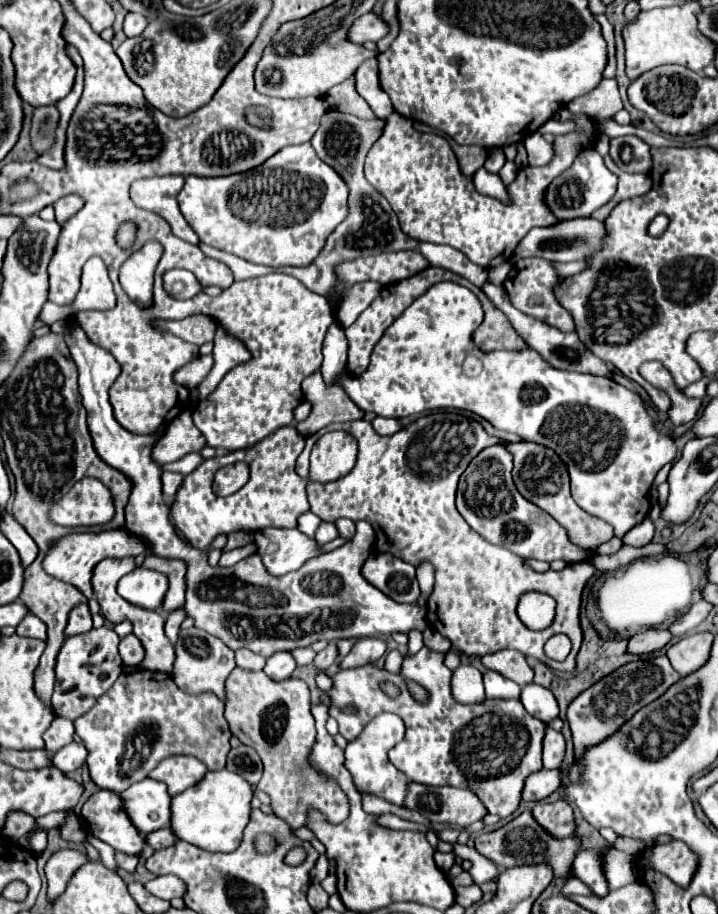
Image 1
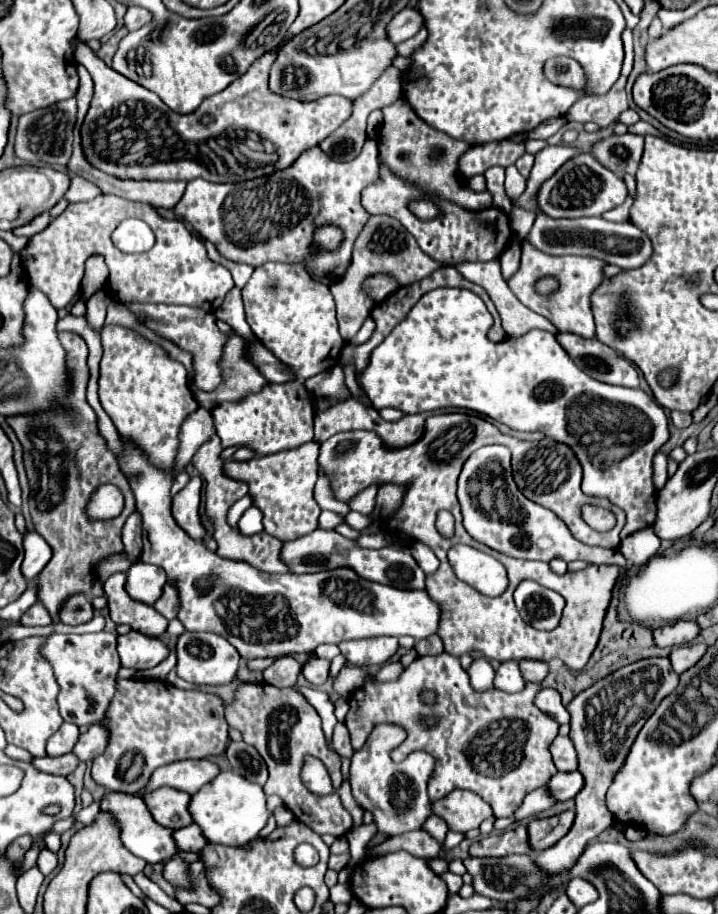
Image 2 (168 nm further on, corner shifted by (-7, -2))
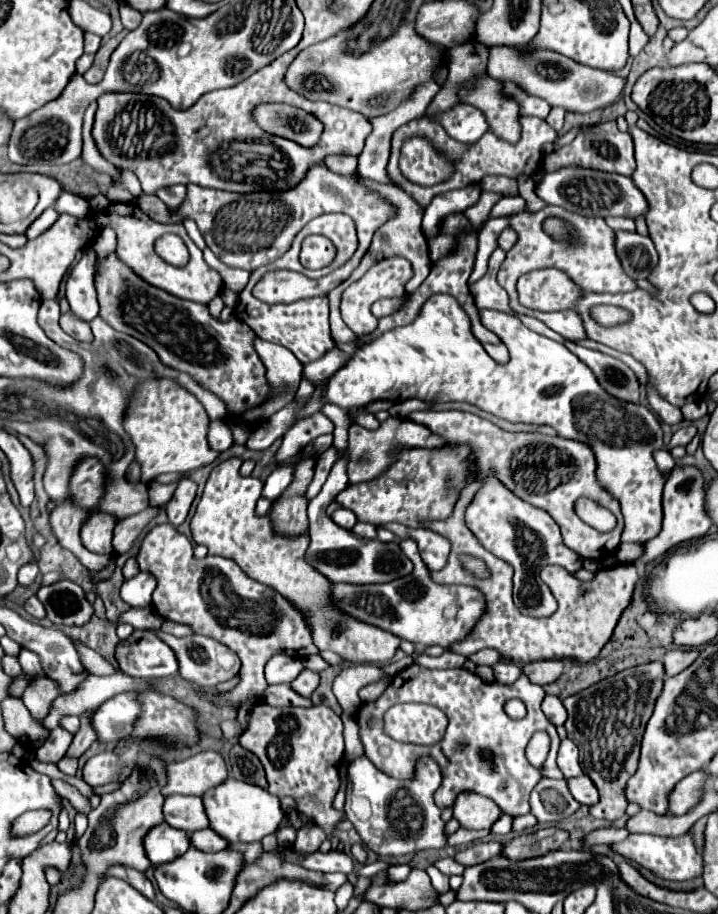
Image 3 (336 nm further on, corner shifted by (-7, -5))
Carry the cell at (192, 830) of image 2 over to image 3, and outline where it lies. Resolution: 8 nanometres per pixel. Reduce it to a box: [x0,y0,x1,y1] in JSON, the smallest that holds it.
[191,829,229,853]

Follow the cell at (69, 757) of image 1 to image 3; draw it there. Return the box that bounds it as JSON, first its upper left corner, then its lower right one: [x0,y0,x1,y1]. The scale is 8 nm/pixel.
[93,691,139,743]

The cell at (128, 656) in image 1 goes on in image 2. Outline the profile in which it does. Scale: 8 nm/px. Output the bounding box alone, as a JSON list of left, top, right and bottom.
[117,630,169,670]

